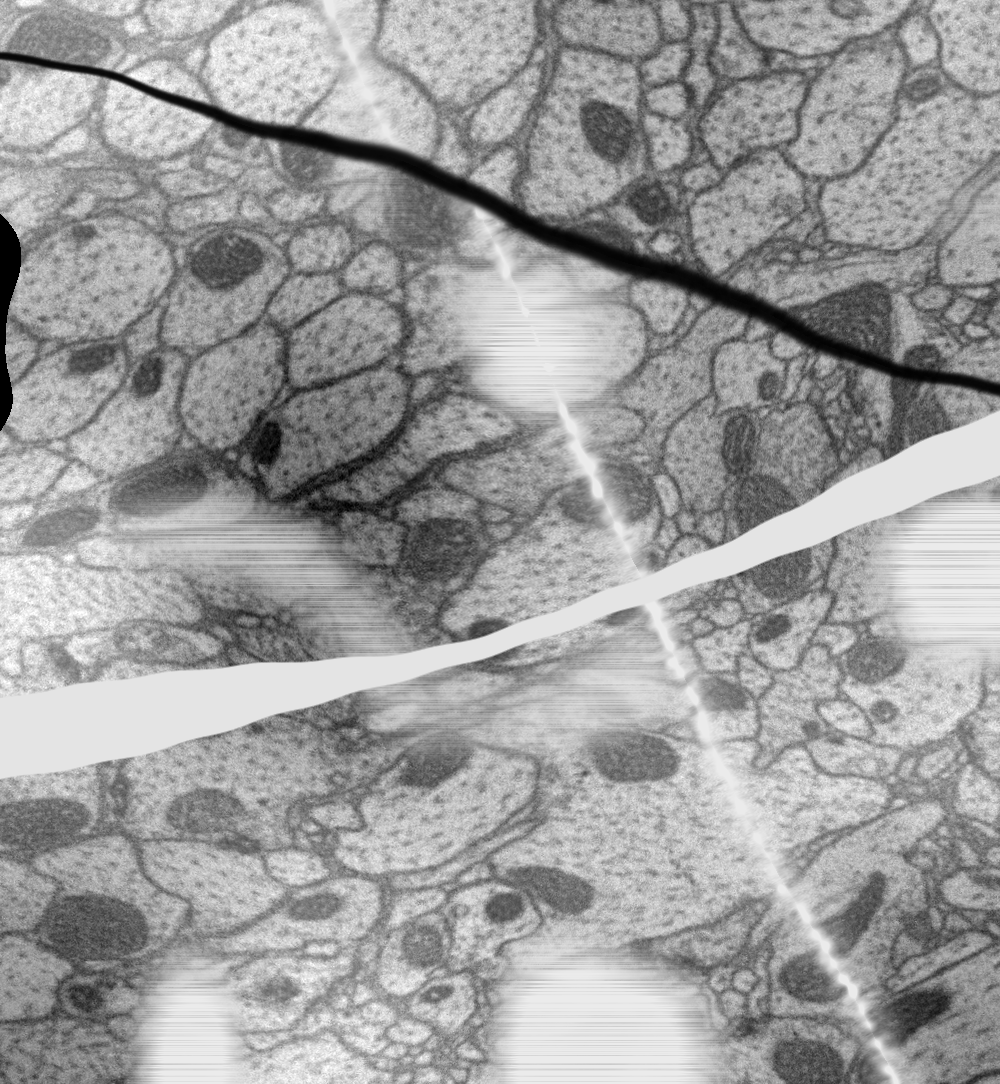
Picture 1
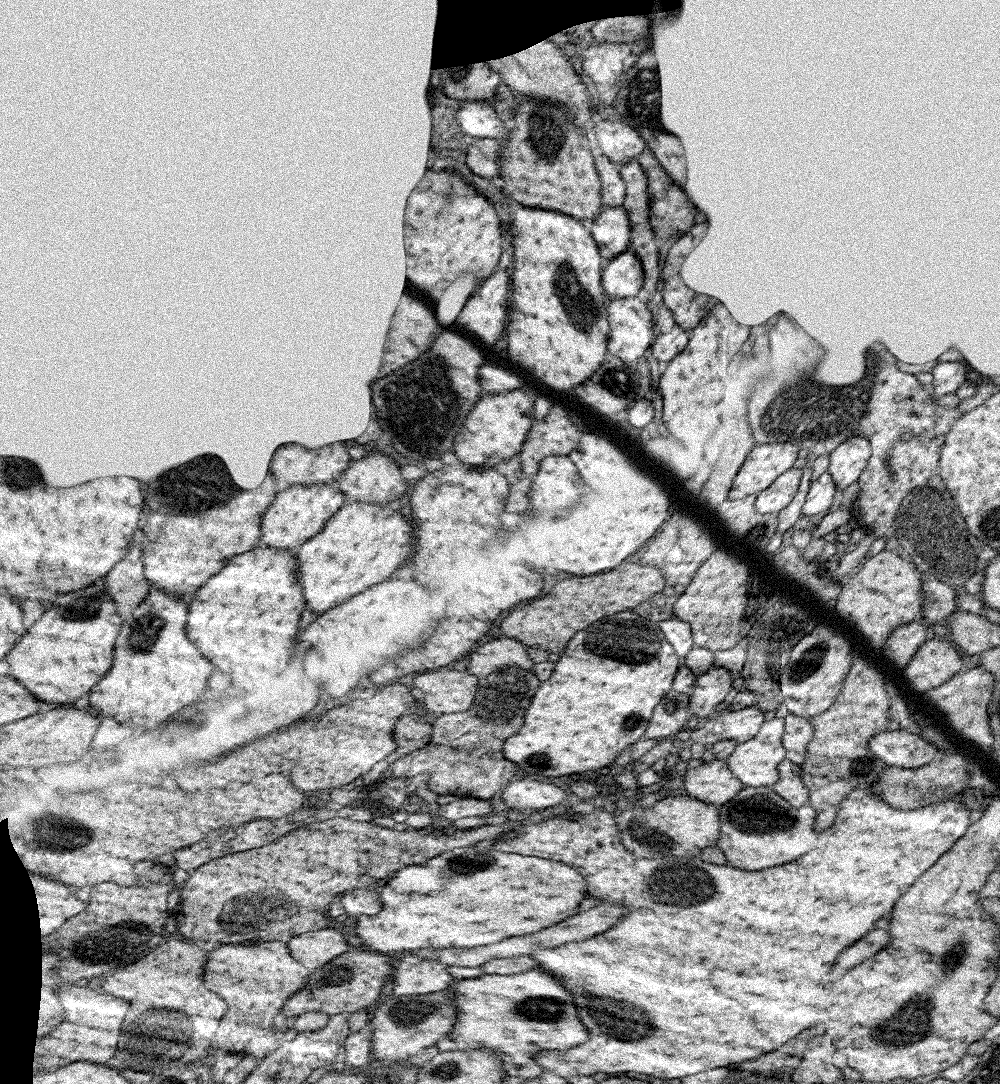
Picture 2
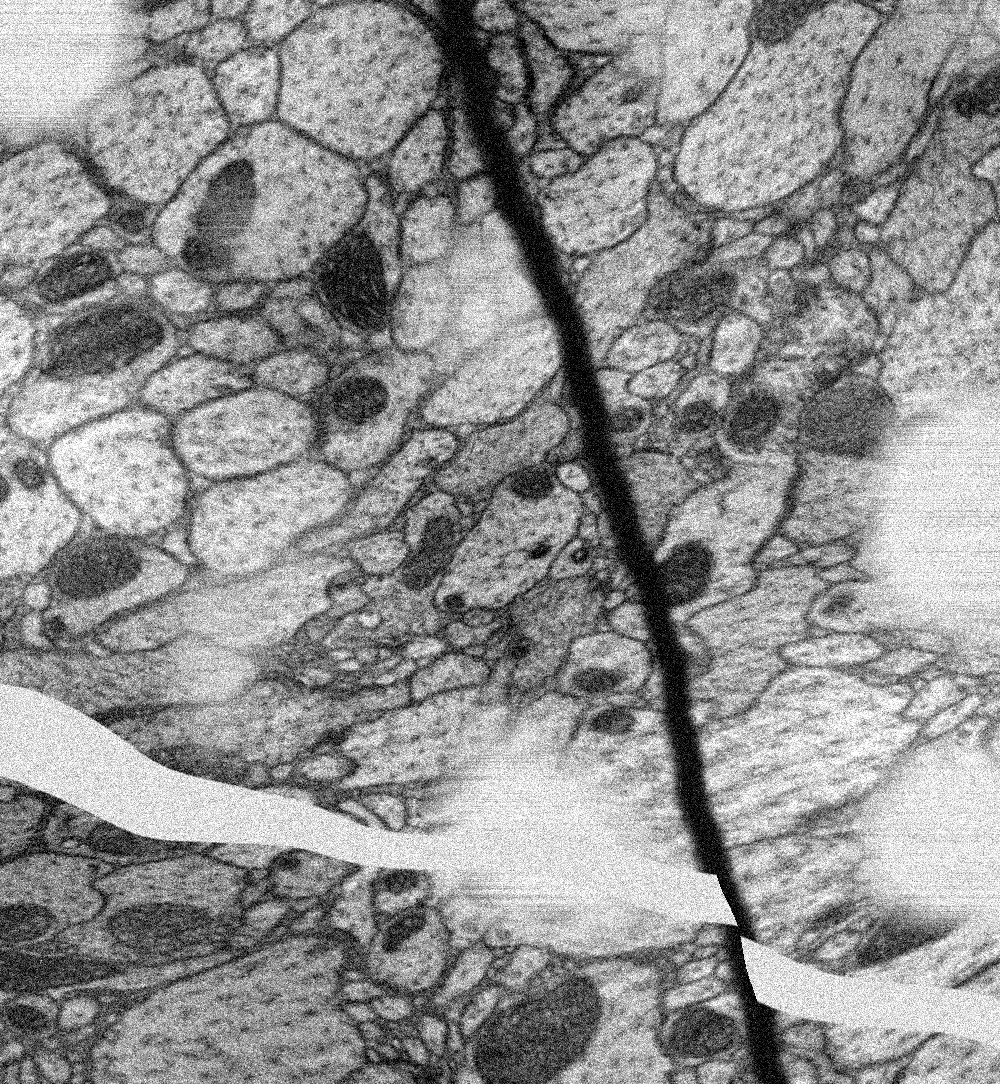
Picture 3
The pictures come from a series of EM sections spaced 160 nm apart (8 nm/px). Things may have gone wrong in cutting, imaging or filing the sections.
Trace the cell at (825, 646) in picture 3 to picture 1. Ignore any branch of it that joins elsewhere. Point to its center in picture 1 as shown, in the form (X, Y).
(848, 720)

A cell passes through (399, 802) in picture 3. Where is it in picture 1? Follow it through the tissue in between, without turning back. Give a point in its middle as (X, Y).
(410, 905)

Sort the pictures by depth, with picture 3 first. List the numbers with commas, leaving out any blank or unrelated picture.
3, 2, 1

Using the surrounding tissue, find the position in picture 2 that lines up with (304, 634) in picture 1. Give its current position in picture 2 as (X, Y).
(379, 782)

